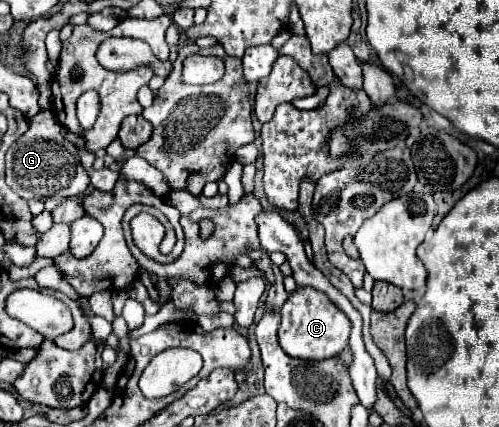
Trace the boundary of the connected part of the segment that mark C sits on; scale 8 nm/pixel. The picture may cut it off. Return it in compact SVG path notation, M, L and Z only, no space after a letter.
M298 287L290 293L286 303L280 309L282 323L278 331L278 339L282 349L290 357L298 359L328 359L342 353L342 349L348 345L350 335L350 321L346 321L346 313L342 313L326 293L318 293L318 289L310 287Z

